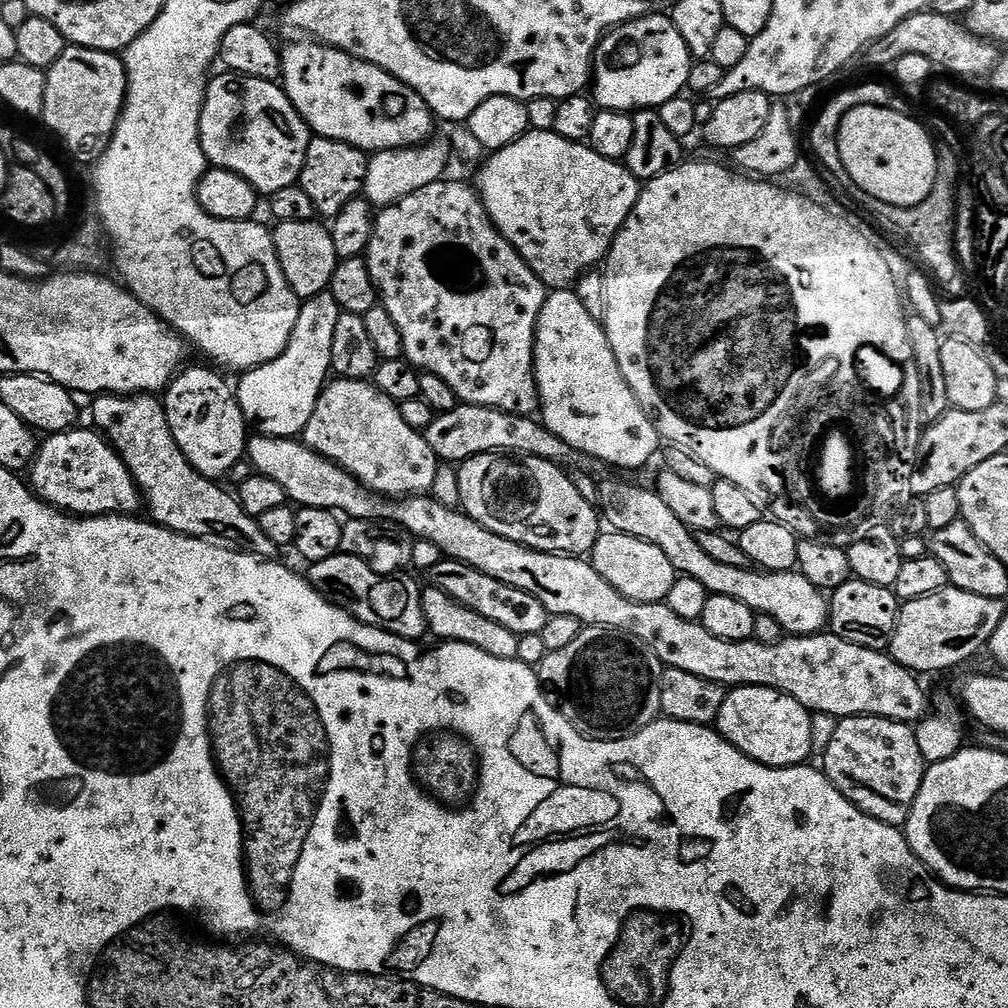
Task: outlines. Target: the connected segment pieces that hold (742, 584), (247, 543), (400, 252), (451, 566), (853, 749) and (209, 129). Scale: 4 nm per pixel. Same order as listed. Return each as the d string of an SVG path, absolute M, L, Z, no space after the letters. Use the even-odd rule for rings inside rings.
M603 479L599 481L598 485L600 488L598 511L603 523L613 532L625 532L628 536L642 538L646 542L658 546L658 550L662 550L662 554L666 554L666 558L670 558L670 562L679 575L698 578L698 582L702 582L702 586L706 586L706 590L711 595L726 594L726 598L738 598L738 602L746 602L746 606L750 606L757 614L770 614L770 618L774 618L783 626L785 633L793 636L815 636L825 631L828 623L829 597L821 589L816 588L814 582L801 576L799 571L765 572L752 568L722 566L722 562L714 562L714 558L709 558L702 551L702 546L698 546L692 529L687 528L682 522L678 522L676 515L670 511L670 506L666 506L666 502L662 502L660 495L651 487L643 488L642 485L631 484L628 480Z
M100 394L95 397L92 404L92 420L105 440L111 444L114 451L120 455L126 470L136 483L136 489L141 494L146 505L147 515L163 528L171 532L181 532L184 536L199 536L201 538L215 538L225 545L231 546L241 552L248 552L252 556L272 558L277 555L278 549L266 534L262 534L262 526L257 517L246 514L242 510L239 499L232 496L214 480L208 480L182 454L178 442L174 442L174 434L170 434L170 422L166 422L166 410L163 403L152 394Z
M443 178L385 207L375 217L372 237L368 243L366 259L370 278L376 283L379 303L386 310L390 310L390 318L394 318L394 323L398 325L398 331L402 334L403 359L407 360L413 368L420 372L438 374L438 378L442 378L442 382L446 382L446 386L454 390L457 401L497 408L515 416L532 416L538 408L534 366L536 323L538 314L548 297L549 289L545 288L543 282L536 277L534 270L530 270L530 266L520 257L518 250L514 250L514 246L510 246L510 242L506 242L504 235L493 226L486 206L480 201L479 191L471 183L468 184L463 184L460 180Z
M445 558L438 562L438 566L430 566L426 580L431 587L446 590L459 604L482 614L482 618L490 618L490 622L498 622L498 626L506 626L506 630L521 638L539 636L550 615L534 594L526 594L526 590L518 590L518 586L498 582L498 578L490 578L490 574L474 570L474 566L457 560Z
M846 716L837 723L830 746L822 753L822 771L828 781L835 786L855 808L862 810L870 818L903 829L908 815L918 798L918 790L924 781L926 762L922 750L918 750L918 738L913 725L903 724L881 716Z
M227 70L221 73L221 76L213 75L209 79L208 92L204 96L200 115L200 141L204 157L208 159L211 167L225 168L246 178L256 188L257 193L270 198L278 190L286 190L286 186L299 181L300 171L306 162L306 150L314 133L300 117L279 83L250 78Z

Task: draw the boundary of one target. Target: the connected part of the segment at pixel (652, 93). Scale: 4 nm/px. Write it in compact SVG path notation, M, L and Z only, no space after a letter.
M671 15L639 16L637 20L619 24L601 38L591 69L590 92L597 105L610 112L658 110L687 89L693 63Z

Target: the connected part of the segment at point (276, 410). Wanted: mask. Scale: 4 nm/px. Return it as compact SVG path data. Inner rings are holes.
M332 291L314 294L301 303L298 322L294 322L294 330L290 334L290 342L286 342L286 350L282 350L278 358L257 368L250 368L239 377L240 385L237 383L234 391L249 429L255 430L261 436L274 438L296 438L303 433L306 422L310 422L310 414L314 414L314 406L318 398L323 394L330 380L334 354L334 330L338 326L340 314L340 307L338 302L334 302Z

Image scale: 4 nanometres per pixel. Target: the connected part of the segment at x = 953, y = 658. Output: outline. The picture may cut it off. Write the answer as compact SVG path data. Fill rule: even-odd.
M951 586L938 590L934 594L926 594L926 598L914 598L901 603L898 622L894 626L890 655L903 668L917 674L924 672L944 672L947 668L956 668L987 649L988 639L998 630L998 622L1006 615L1004 600L982 598L982 594L970 594L961 588Z

